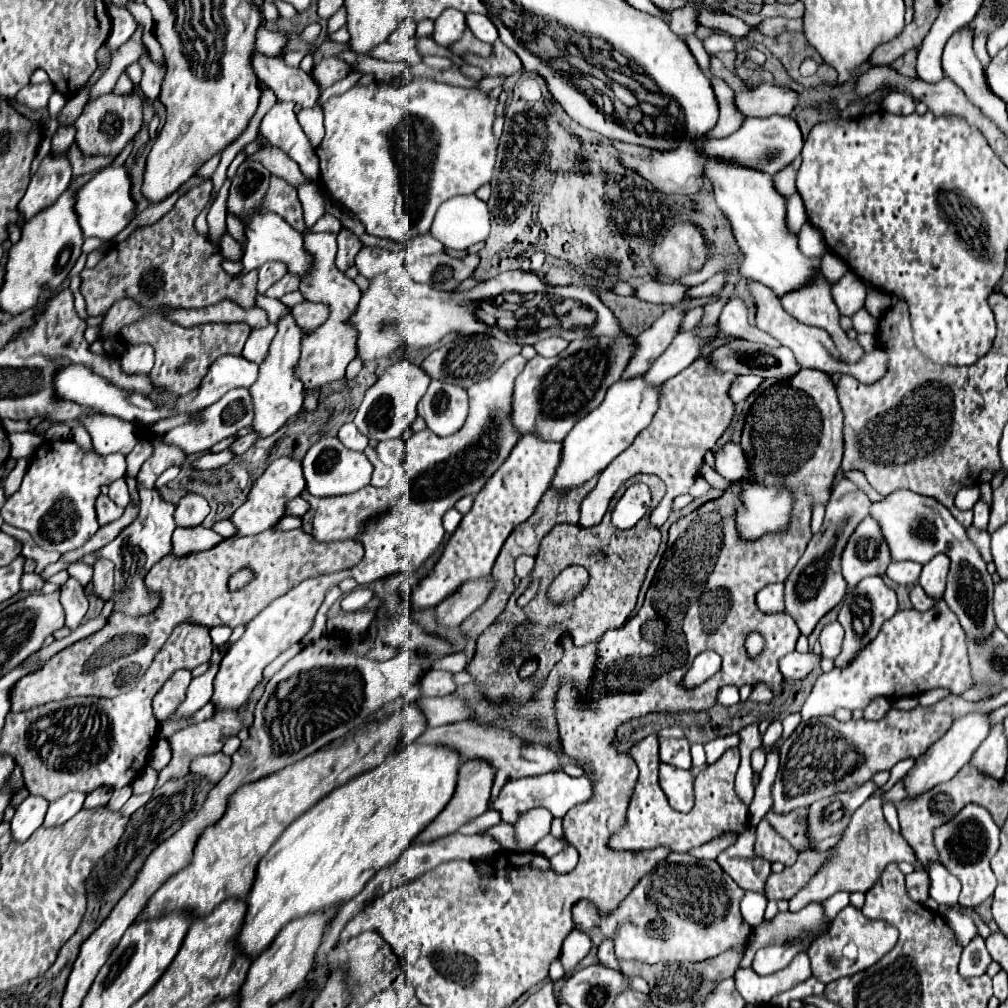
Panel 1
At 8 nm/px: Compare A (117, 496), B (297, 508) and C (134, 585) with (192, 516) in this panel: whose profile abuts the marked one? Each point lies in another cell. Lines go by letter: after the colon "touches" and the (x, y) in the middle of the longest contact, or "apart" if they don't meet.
A: apart
B: apart
C: touches (174, 517)

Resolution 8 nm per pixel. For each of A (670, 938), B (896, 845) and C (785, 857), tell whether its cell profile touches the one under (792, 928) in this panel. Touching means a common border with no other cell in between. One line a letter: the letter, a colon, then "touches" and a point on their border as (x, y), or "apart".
A: touches (747, 940)
B: touches (805, 906)
C: apart

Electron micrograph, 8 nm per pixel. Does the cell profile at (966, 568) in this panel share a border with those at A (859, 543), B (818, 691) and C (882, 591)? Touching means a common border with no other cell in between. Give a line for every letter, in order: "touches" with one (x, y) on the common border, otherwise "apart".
A: touches (882, 534)
B: touches (957, 619)
C: apart

